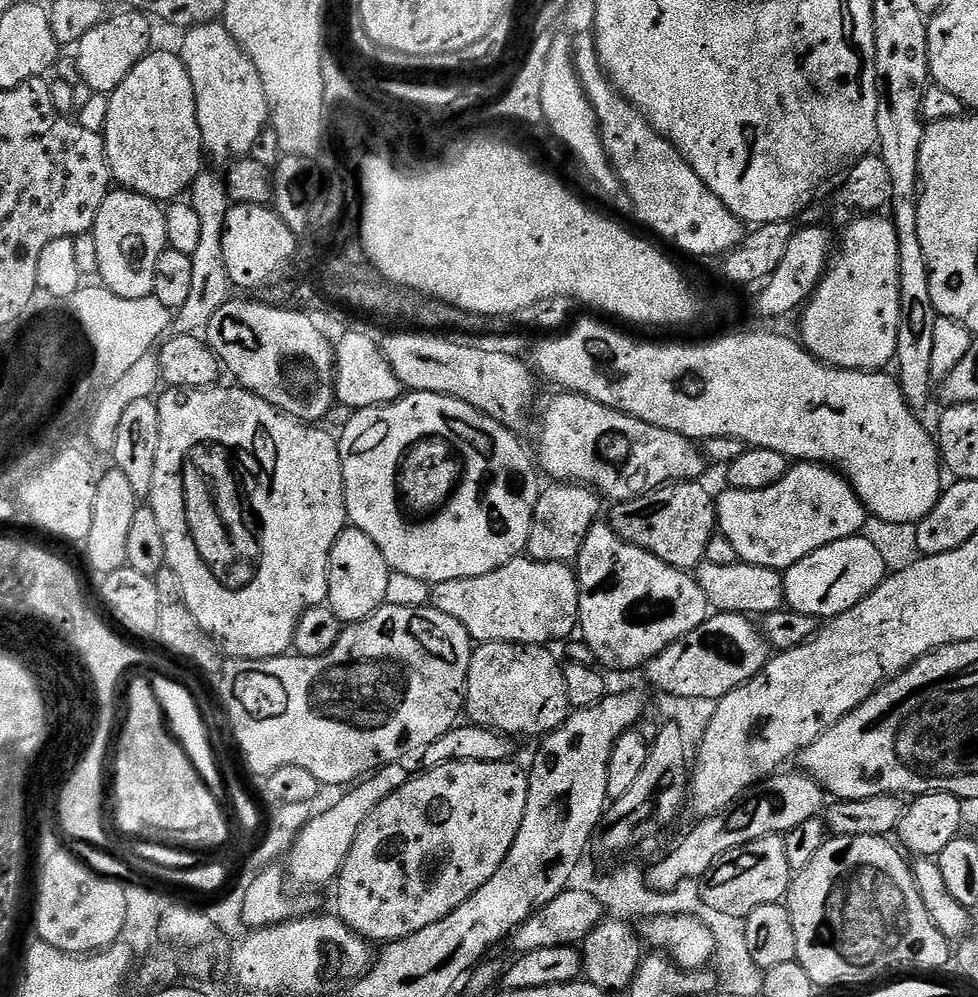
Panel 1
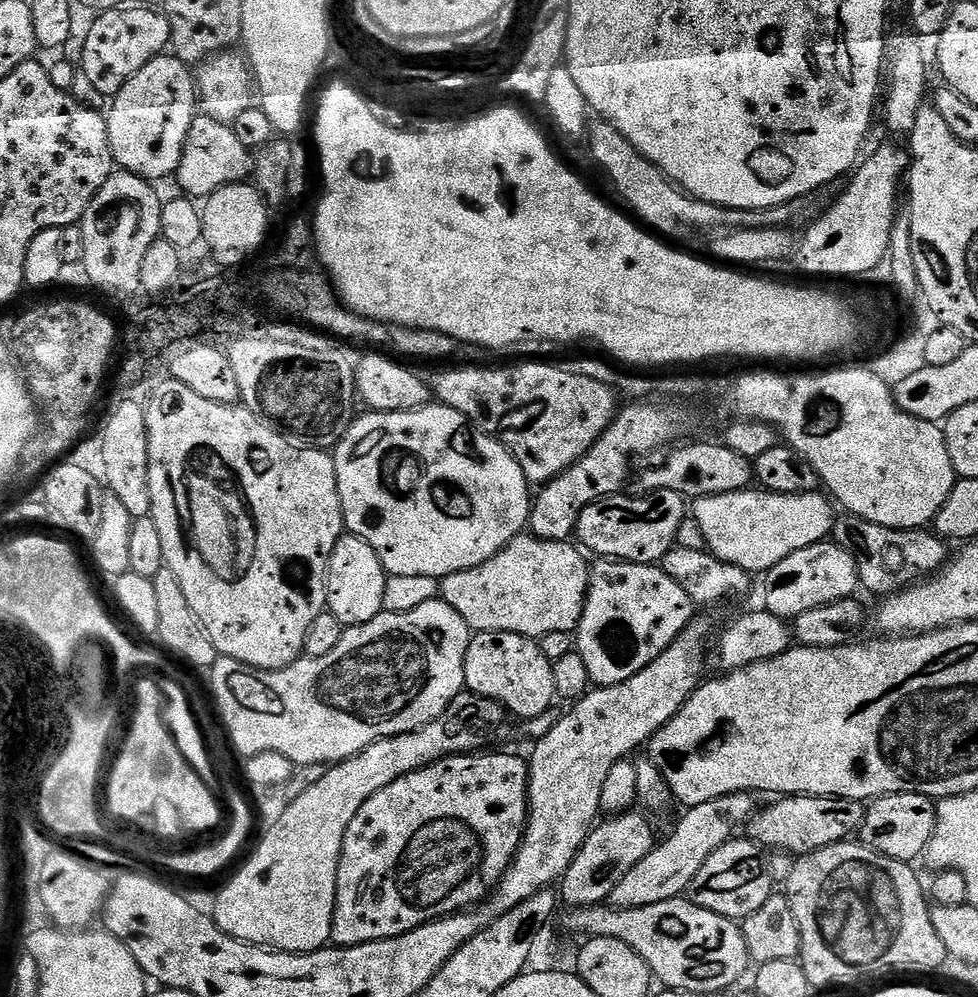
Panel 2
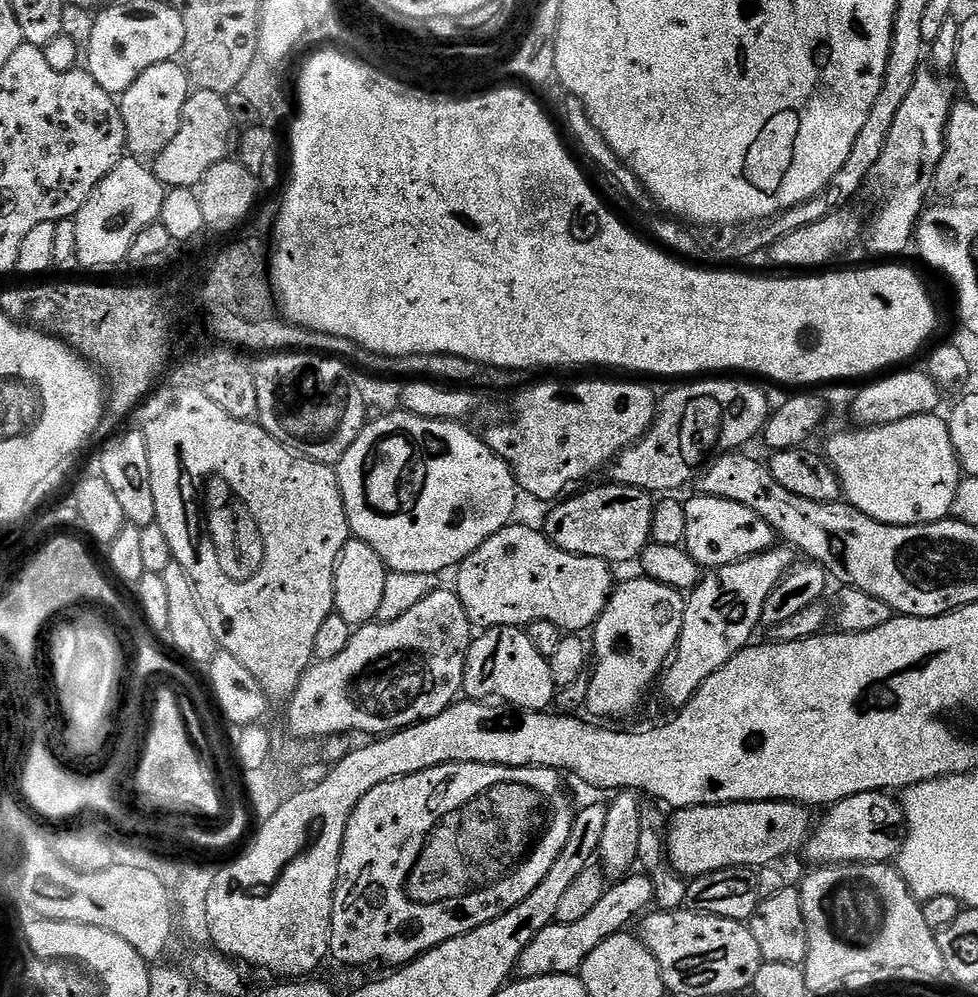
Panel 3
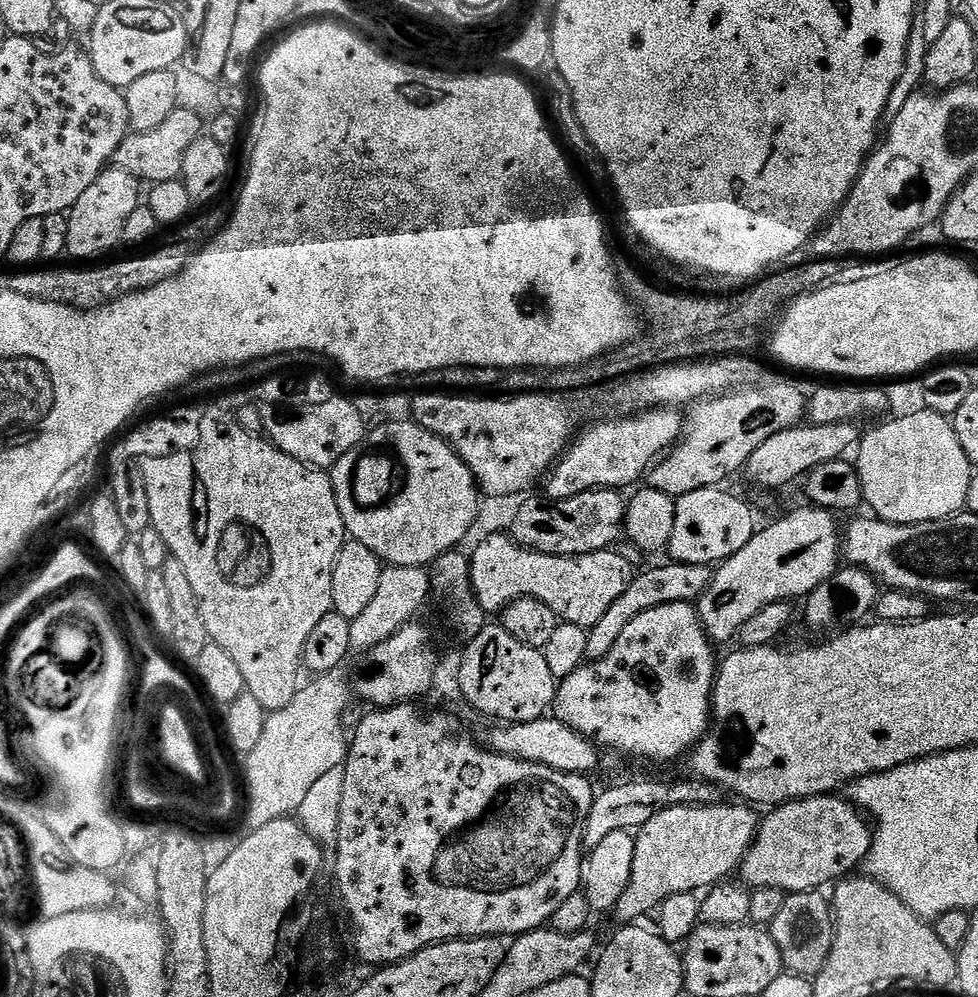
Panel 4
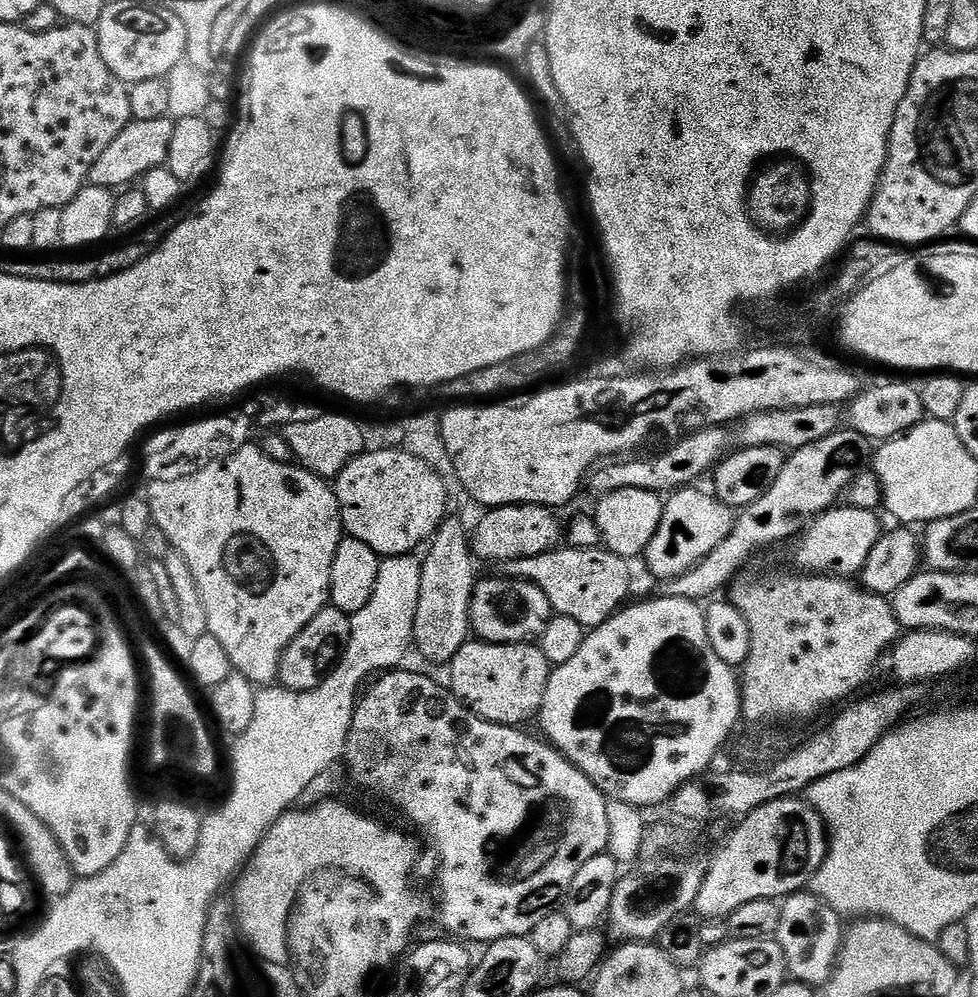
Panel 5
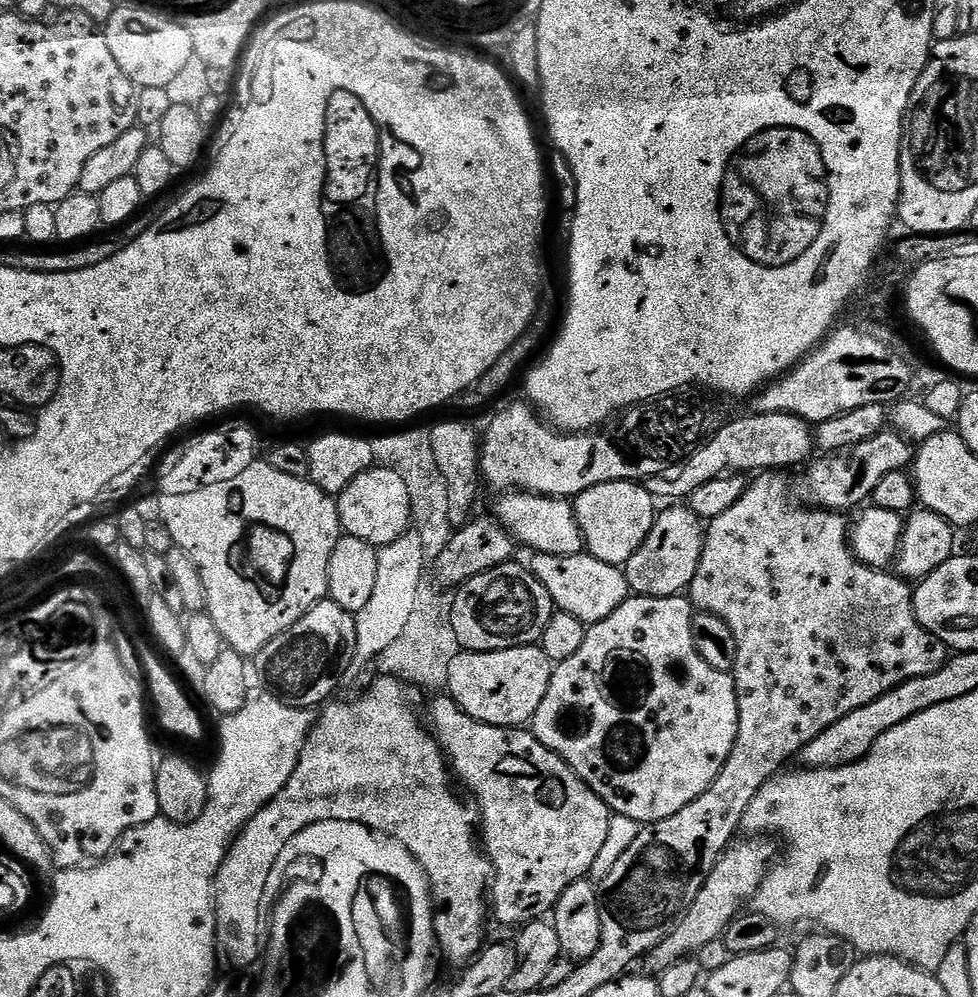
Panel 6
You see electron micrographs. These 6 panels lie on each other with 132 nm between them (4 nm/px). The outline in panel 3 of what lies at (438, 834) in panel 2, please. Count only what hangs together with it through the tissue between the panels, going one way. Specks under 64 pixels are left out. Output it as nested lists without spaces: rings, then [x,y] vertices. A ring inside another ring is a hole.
[[[443,764],[442,766],[434,766],[430,770],[422,770],[418,774],[399,776],[396,780],[382,782],[382,786],[374,786],[374,790],[370,790],[370,794],[366,794],[366,798],[362,798],[358,802],[358,806],[354,806],[354,810],[350,814],[350,822],[346,826],[344,841],[342,842],[342,854],[340,855],[340,865],[338,866],[338,882],[336,883],[336,893],[334,894],[334,906],[332,907],[331,959],[333,961],[336,959],[340,964],[349,964],[352,968],[364,968],[367,964],[403,966],[412,960],[417,960],[423,952],[429,952],[434,946],[438,946],[442,942],[450,942],[450,938],[458,938],[462,934],[470,934],[470,930],[478,930],[478,926],[486,926],[486,922],[494,922],[494,918],[514,910],[523,900],[530,898],[530,894],[534,894],[534,890],[538,890],[540,883],[550,874],[550,868],[554,866],[554,862],[558,862],[558,854],[562,854],[562,846],[566,846],[566,838],[570,838],[574,807],[572,808],[571,798],[564,793],[564,784],[560,780],[563,780],[561,773],[557,772],[555,768],[507,768],[501,764]]]

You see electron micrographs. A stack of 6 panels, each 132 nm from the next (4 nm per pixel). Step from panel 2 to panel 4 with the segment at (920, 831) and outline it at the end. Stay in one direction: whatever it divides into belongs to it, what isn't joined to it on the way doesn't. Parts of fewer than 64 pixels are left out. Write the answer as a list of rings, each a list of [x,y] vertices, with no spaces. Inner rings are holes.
[[[829,794],[811,796],[805,800],[791,800],[789,804],[775,805],[769,812],[772,813],[761,819],[754,842],[748,847],[748,853],[744,855],[738,869],[739,879],[749,889],[777,888],[785,894],[824,890],[827,889],[827,884],[835,885],[849,874],[855,873],[868,856],[874,835],[873,825],[843,795]]]

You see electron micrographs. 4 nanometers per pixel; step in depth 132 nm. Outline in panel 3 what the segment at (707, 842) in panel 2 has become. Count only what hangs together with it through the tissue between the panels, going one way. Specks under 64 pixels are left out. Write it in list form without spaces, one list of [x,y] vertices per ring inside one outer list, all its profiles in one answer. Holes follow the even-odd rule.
[[[629,874],[624,879],[615,881],[605,891],[598,906],[594,906],[594,910],[590,910],[590,914],[586,914],[586,918],[580,919],[579,922],[573,924],[553,922],[545,926],[534,938],[534,942],[530,942],[526,950],[522,950],[522,958],[516,963],[516,972],[525,980],[579,973],[582,962],[590,958],[590,954],[597,946],[602,946],[606,938],[625,931],[632,919],[635,921],[641,913],[653,907],[656,891],[652,885],[652,877],[647,874],[636,875]]]

